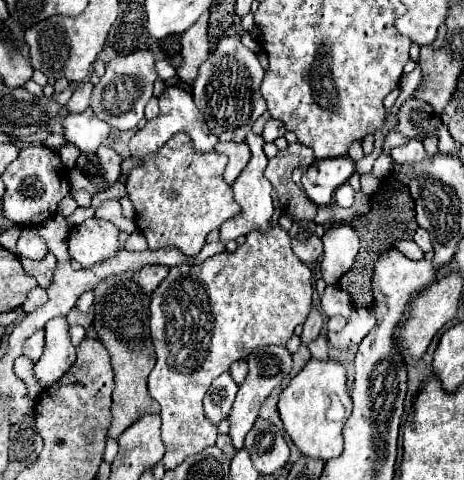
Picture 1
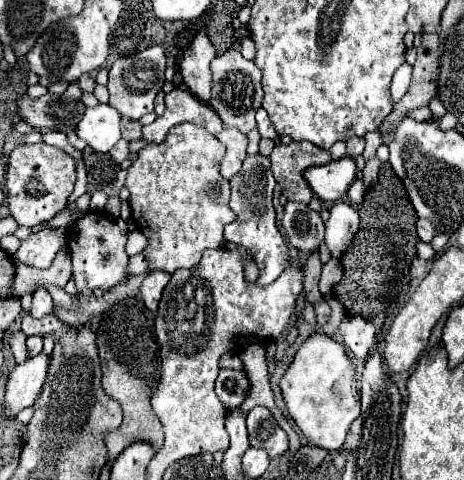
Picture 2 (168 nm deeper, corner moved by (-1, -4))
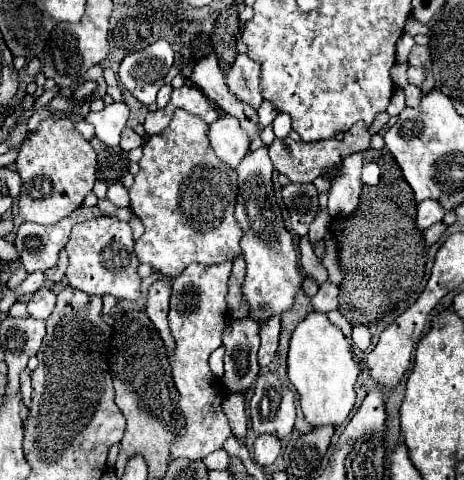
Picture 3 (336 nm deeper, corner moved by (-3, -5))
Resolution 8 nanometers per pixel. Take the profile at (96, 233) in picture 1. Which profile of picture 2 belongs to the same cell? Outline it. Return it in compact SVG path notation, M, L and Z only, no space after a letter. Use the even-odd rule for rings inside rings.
M88 211L84 217L80 217L76 223L70 225L68 231L68 249L72 255L74 265L74 283L78 293L92 295L94 289L110 291L116 285L122 285L128 277L128 255L124 251L126 235L120 231L118 223L106 215L104 211Z

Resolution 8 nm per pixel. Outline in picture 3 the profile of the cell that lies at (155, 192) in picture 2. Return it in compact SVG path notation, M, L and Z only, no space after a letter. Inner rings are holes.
M176 110L168 130L158 136L150 136L144 144L144 156L140 158L140 172L134 176L130 188L130 208L142 220L146 232L136 240L136 256L140 262L150 264L156 272L162 272L170 278L180 276L190 264L218 264L228 258L238 256L242 230L234 218L236 204L236 170L224 166L208 142L208 124L184 110Z

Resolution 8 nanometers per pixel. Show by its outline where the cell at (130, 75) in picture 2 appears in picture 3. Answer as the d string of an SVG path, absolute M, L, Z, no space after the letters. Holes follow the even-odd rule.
M158 40L148 48L128 54L120 62L120 84L144 106L156 102L158 90L164 86L164 76L174 62L174 52L166 40Z

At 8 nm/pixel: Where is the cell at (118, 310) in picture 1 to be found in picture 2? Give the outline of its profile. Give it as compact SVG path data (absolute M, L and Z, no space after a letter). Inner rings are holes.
M114 291L102 297L102 301L110 303L108 311L102 313L98 319L98 351L102 359L102 389L120 403L124 411L124 423L118 431L112 431L106 435L106 447L108 447L108 457L116 459L118 453L122 453L130 443L136 441L146 441L154 449L162 447L164 433L162 433L162 423L152 411L150 397L160 381L162 373L162 357L160 357L160 347L154 337L154 315L144 307L142 299L138 295L134 297L124 297L116 301Z

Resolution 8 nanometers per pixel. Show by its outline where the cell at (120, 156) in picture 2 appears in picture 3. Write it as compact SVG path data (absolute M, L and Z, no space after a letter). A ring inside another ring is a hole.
M126 128L124 134L122 134L122 140L120 140L120 148L122 148L124 152L130 152L130 150L134 150L134 148L138 148L138 146L142 146L142 138L140 138L134 130Z

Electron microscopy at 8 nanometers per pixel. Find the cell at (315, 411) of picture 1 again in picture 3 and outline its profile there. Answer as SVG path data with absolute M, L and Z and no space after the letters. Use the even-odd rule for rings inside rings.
M308 314L294 330L288 352L288 380L300 396L304 420L312 428L346 424L356 402L356 380L360 366L352 354L348 338L326 318L326 314Z

